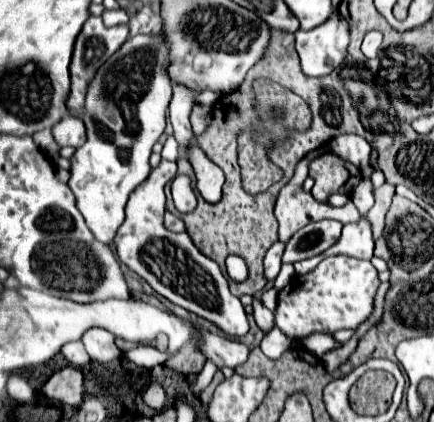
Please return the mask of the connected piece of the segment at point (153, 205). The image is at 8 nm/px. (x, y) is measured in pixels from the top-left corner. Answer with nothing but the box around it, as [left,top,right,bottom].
[114,159,250,337]

